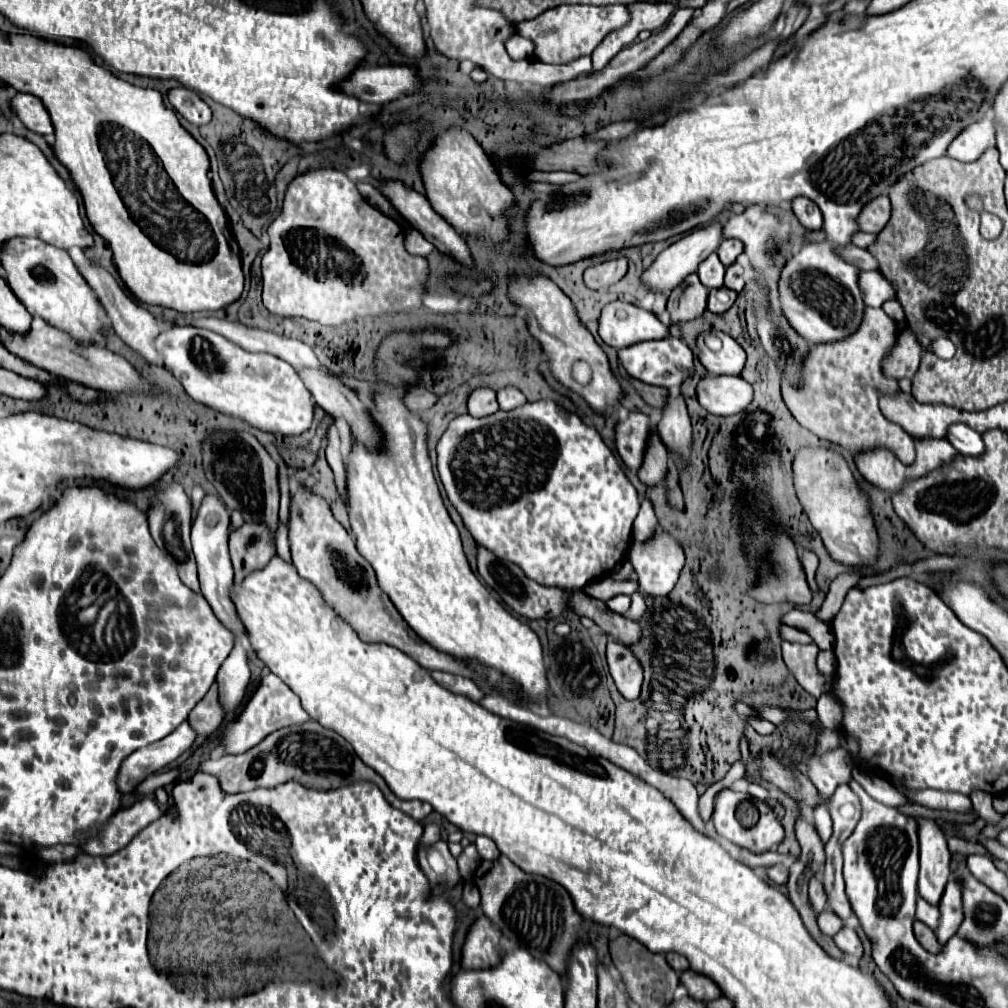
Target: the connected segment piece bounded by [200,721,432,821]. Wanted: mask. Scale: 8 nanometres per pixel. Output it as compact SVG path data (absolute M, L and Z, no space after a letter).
M306 721L302 725L278 729L270 733L266 739L262 739L262 743L258 743L256 747L252 747L242 755L224 755L220 759L206 759L200 763L200 771L216 775L226 793L240 793L258 787L274 787L286 781L298 781L304 787L312 787L312 789L338 789L356 779L366 779L380 787L380 791L384 793L386 801L392 807L408 813L416 821L422 821L432 811L428 803L398 799L388 789L386 781L376 771L372 771L368 765L362 763L362 759L354 753L350 743L346 743L346 739L342 739L338 733L322 727L316 721Z

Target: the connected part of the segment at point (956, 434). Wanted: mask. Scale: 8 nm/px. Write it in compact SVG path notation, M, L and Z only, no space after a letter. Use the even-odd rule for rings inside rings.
M954 423L950 427L950 431L946 433L946 439L962 455L982 455L982 451L984 451L980 433L970 429L966 423Z

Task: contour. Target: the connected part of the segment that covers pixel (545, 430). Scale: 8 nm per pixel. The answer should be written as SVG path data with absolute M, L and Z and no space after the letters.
M540 399L534 403L524 403L522 407L516 407L512 411L498 409L494 415L488 415L488 417L472 417L470 413L458 415L450 421L448 429L440 437L440 441L436 445L436 453L438 453L438 473L440 473L440 479L448 493L448 499L454 505L454 509L458 511L458 515L462 517L464 527L468 529L468 533L472 535L476 545L492 551L498 559L518 565L528 579L532 579L544 587L582 589L588 581L610 575L614 571L614 567L626 559L628 547L630 547L632 523L640 509L640 497L638 497L634 485L628 481L624 467L620 467L614 453L602 441L600 433L592 425L586 425L576 413L562 409L556 401Z

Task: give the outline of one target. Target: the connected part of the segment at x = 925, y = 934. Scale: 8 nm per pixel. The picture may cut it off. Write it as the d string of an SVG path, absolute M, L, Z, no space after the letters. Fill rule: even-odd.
M914 921L914 935L916 935L918 943L920 943L926 951L930 951L930 953L940 953L942 945L938 943L936 933L934 933L928 925L924 925L922 921Z

